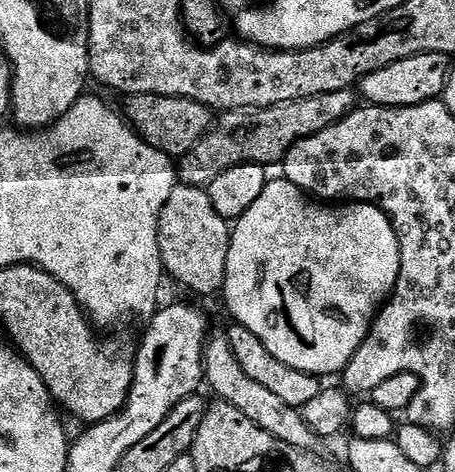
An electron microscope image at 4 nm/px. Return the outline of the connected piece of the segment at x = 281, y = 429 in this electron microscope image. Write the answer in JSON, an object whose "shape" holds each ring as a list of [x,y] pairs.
{"shape":[[[212,333],[208,337],[207,351],[203,353],[203,373],[206,385],[208,387],[211,385],[211,390],[215,393],[214,397],[220,402],[233,404],[233,408],[237,408],[237,412],[249,416],[249,420],[253,420],[253,424],[257,424],[257,428],[269,432],[269,436],[277,436],[277,440],[281,440],[281,444],[289,444],[293,448],[303,450],[306,454],[318,455],[320,453],[321,440],[313,432],[313,428],[309,428],[309,424],[305,424],[302,409],[285,404],[285,400],[280,400],[274,392],[269,392],[269,388],[265,388],[263,385],[257,384],[257,380],[245,376],[245,368],[241,368],[241,364],[237,364],[237,360],[233,356],[233,348],[229,348],[226,333]]]}

